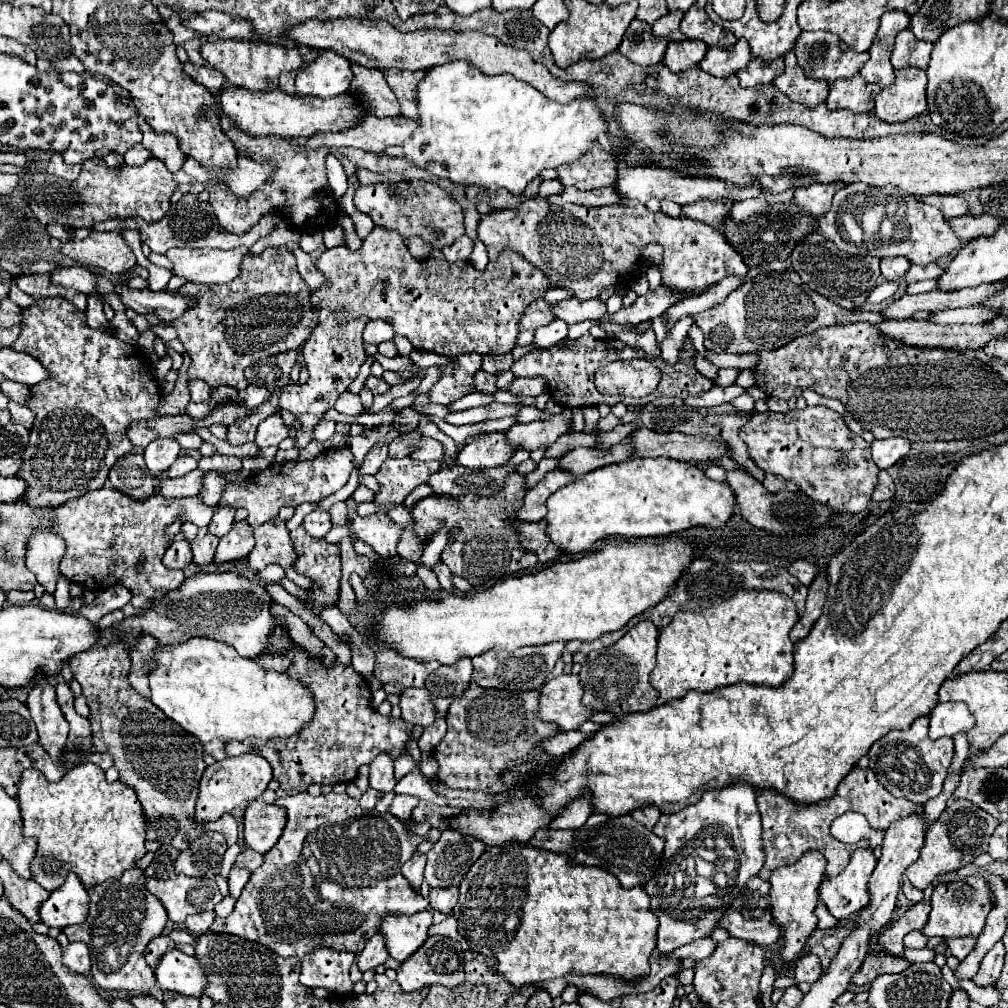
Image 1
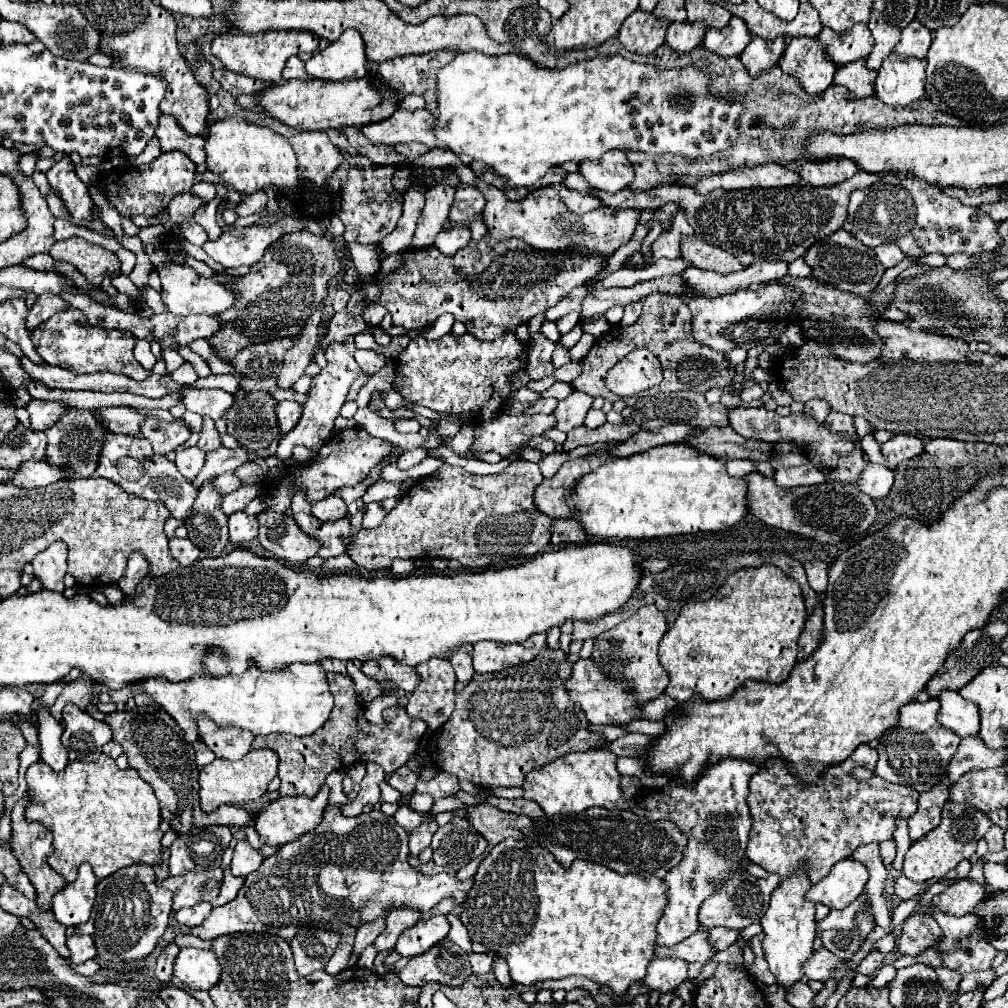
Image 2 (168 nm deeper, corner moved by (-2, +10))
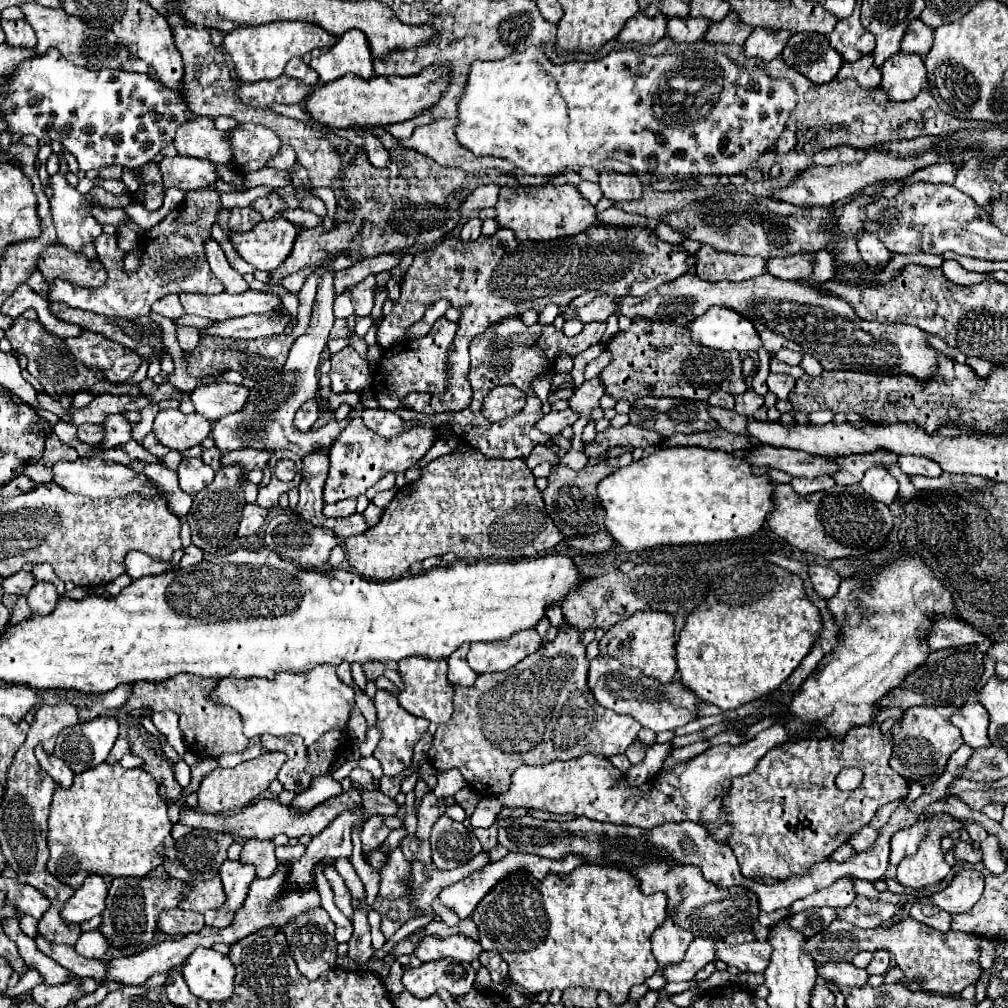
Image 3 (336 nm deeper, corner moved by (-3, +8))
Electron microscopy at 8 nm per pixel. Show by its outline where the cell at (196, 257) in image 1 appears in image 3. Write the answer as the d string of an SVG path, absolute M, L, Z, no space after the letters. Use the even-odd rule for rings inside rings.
M223 208L219 214L217 214L217 222L219 226L223 228L223 232L227 234L231 246L239 252L239 256L249 262L251 266L255 266L257 270L265 270L265 272L271 272L275 270L291 252L293 248L293 242L295 242L295 236L297 236L297 228L285 220L285 218L271 218L271 220L261 220L255 228L251 228L249 232L235 232L231 226L229 226L229 210Z

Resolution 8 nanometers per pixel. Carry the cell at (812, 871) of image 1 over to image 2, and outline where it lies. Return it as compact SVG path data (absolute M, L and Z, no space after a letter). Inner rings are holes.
M804 870L792 874L790 878L786 878L772 892L770 906L768 906L766 914L762 916L762 928L764 928L762 950L764 950L764 958L768 962L770 972L776 976L776 982L780 986L784 986L784 990L794 986L794 982L798 982L804 976L802 964L814 952L814 940L816 940L814 902L804 898L804 894L810 890L810 886L812 884L810 884L808 874Z

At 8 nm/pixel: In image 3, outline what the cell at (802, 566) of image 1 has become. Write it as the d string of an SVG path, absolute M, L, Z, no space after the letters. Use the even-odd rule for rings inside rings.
M813 564L813 566L809 566L809 578L811 578L811 582L813 582L813 588L815 588L815 592L821 596L821 598L831 598L835 592L837 592L837 586L839 586L839 582L841 582L841 576L835 572L835 570L831 570L831 568L827 568L827 566L819 566L819 564Z

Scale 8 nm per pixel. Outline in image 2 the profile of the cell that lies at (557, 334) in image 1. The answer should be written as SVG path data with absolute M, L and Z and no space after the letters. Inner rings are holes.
M570 312L570 314L566 314L566 316L562 316L556 324L558 324L558 330L560 330L560 334L566 334L566 332L570 332L576 324L578 324L578 320L580 320L580 314L578 312Z

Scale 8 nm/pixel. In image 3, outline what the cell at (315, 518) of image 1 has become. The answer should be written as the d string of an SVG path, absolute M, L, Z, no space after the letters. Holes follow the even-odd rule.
M347 498L347 500L339 500L335 504L325 504L323 506L323 514L327 518L343 518L343 516L351 516L355 512L355 498Z

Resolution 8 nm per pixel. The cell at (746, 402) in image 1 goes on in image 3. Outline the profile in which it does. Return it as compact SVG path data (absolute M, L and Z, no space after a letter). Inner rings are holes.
M747 390L747 392L735 396L735 412L739 412L739 414L751 416L761 406L763 406L763 396L753 390Z

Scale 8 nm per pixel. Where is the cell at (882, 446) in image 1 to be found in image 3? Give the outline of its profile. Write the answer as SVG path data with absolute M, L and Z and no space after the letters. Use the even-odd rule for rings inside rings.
M899 456L899 468L905 474L921 474L921 476L941 476L943 470L939 464L925 456Z

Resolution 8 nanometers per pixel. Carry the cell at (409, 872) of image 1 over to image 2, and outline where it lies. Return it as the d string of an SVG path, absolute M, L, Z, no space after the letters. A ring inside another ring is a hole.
M428 812L424 816L424 822L410 832L410 856L418 856L424 848L430 846L436 828L438 828L438 824L436 824L434 816Z

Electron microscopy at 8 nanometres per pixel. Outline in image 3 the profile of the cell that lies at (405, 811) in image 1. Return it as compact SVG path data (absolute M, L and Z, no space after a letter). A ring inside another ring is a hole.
M453 768L447 772L439 772L437 786L431 790L431 794L435 794L437 798L447 798L447 796L455 796L463 786L465 786L465 780L461 772Z

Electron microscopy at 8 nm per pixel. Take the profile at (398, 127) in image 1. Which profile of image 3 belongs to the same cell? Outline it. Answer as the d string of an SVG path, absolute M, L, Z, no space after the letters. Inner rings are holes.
M441 118L441 120L435 120L431 124L417 126L413 130L411 138L397 140L397 142L405 148L413 148L413 150L433 158L441 166L463 168L465 172L481 172L487 168L495 168L499 172L513 170L511 164L507 164L505 160L489 158L489 156L481 156L481 158L473 156L463 146L459 146L453 130L455 130L455 120Z

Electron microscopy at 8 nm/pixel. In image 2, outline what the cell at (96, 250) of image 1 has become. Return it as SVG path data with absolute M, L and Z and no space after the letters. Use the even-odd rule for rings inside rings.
M82 238L56 242L50 250L50 256L60 262L70 262L94 286L100 286L108 274L114 274L120 268L120 260L116 258L116 254Z

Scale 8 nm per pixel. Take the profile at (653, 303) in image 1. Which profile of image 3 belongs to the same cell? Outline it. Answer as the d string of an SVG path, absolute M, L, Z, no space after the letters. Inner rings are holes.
M787 256L767 260L767 272L781 280L807 280L811 276L813 256Z

